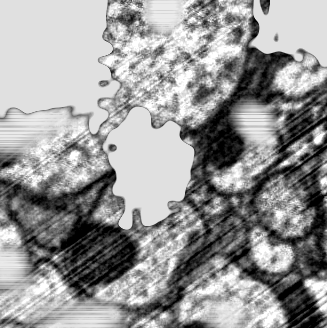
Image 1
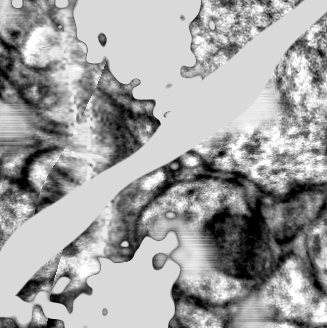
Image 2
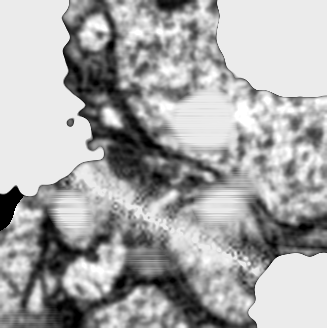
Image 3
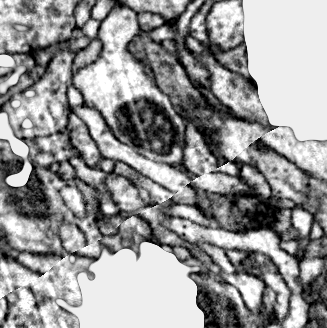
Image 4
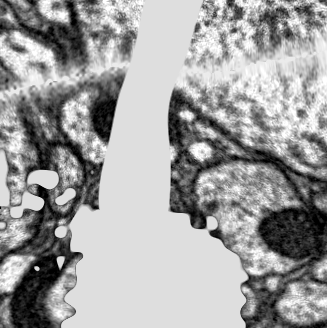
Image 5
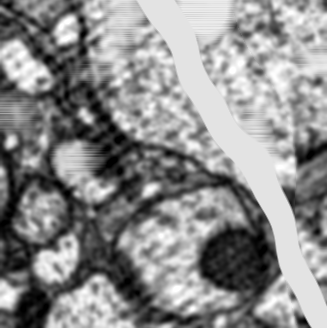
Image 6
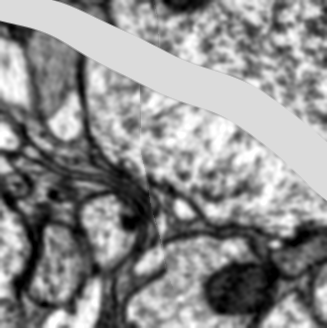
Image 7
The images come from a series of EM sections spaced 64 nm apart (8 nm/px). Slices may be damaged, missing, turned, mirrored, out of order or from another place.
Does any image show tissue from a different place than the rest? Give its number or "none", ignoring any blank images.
4

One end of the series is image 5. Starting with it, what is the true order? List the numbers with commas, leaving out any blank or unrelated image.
5, 1, 6, 3, 2, 7

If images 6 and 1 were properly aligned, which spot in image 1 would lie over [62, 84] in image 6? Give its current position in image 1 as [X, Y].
[272, 80]

